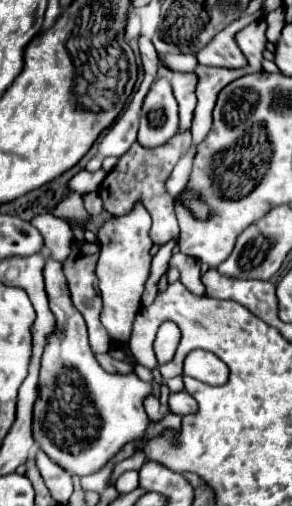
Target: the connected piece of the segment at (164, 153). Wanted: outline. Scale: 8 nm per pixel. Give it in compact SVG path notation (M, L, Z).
M176 133L166 145L158 149L144 149L142 145L134 143L128 153L124 153L118 161L118 165L106 175L106 179L100 183L98 195L104 201L104 209L110 215L126 215L134 209L136 203L142 203L146 211L152 215L152 227L150 227L150 239L158 245L164 245L168 239L178 237L178 219L174 211L174 197L166 191L166 179L170 177L174 165L180 159L180 153L186 153L192 145L190 133Z

